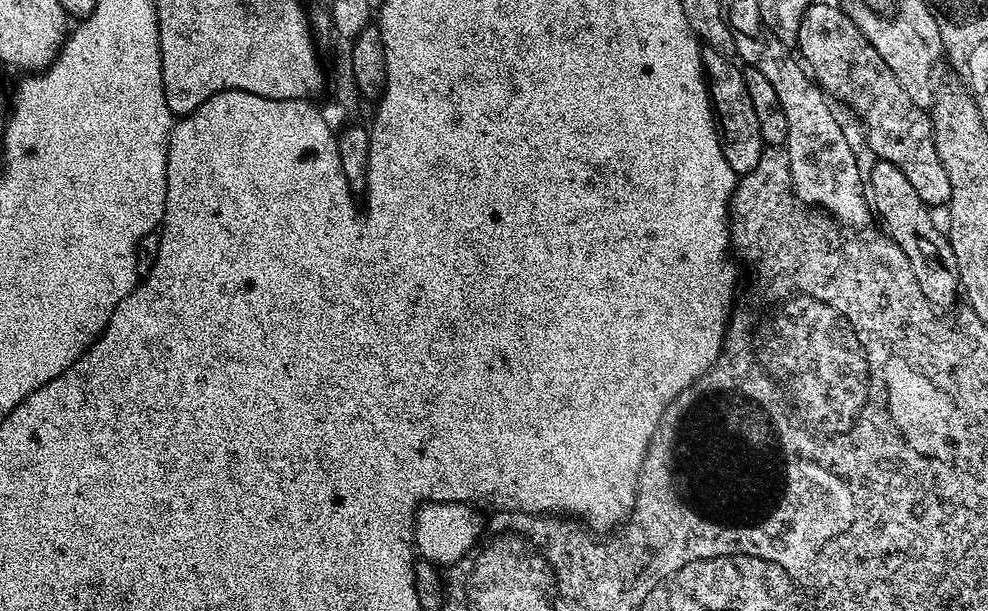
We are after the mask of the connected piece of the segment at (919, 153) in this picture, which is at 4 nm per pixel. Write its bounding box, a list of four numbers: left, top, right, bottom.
[795,3,950,209]

